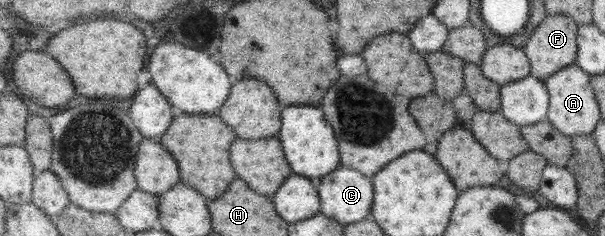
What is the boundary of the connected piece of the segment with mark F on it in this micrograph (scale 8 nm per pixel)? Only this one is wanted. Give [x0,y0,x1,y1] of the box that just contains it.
[523,16,579,80]

